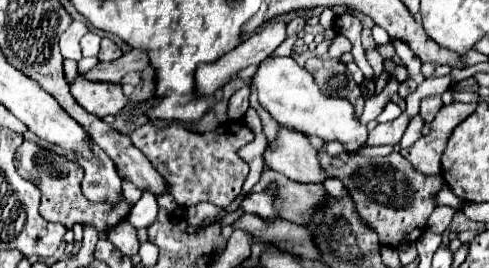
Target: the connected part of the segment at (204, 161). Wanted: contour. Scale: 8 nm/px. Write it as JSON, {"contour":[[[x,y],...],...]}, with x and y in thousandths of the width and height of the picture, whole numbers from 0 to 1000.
{"contour":[[[305,455],[276,478],[268,530],[305,590],[313,627],[337,664],[350,701],[350,731],[374,776],[403,754],[431,754],[444,769],[468,769],[497,701],[509,649],[509,612],[489,590],[489,560],[517,522],[517,493],[497,455],[460,455],[436,493],[399,500],[374,485],[374,470],[342,470],[321,485]]]}

